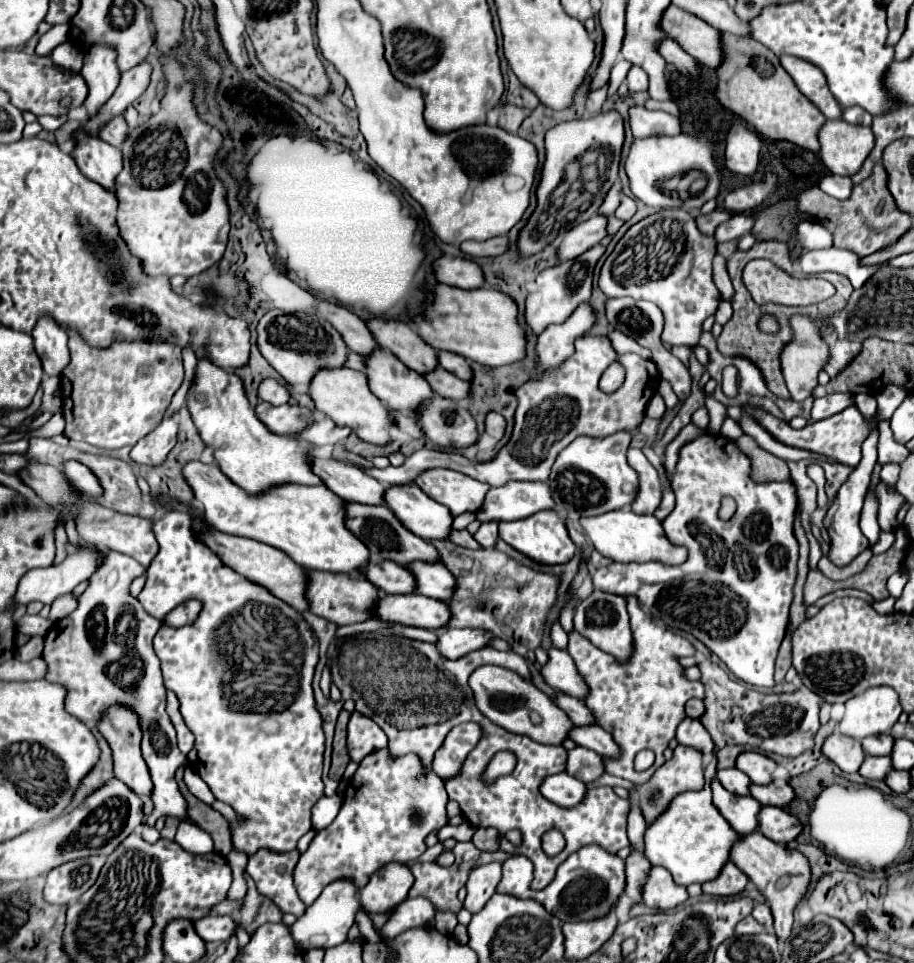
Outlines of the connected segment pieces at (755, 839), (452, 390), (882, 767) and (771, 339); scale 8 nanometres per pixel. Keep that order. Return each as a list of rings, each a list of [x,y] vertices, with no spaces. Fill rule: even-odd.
[[[753,832],[753,836],[743,836],[743,844],[733,848],[731,862],[743,870],[757,890],[767,898],[775,918],[775,934],[779,938],[787,938],[793,928],[793,910],[807,896],[811,884],[811,864],[807,856],[799,850],[787,848],[785,844],[777,844],[767,836],[761,836],[761,832]]]
[[[437,368],[431,374],[425,374],[427,382],[431,384],[431,388],[435,390],[437,396],[449,398],[453,402],[461,402],[461,400],[469,400],[471,398],[471,384],[465,380],[459,380],[457,376],[453,376],[451,372],[445,372],[443,368]]]
[[[867,756],[865,764],[861,766],[861,776],[865,776],[867,780],[885,780],[887,774],[893,770],[893,764],[887,756],[883,758],[875,758],[875,756]]]
[[[737,240],[731,242],[731,244],[717,244],[717,252],[719,254],[725,254],[725,258],[729,258],[729,264],[727,264],[727,270],[729,270],[729,276],[731,276],[731,282],[733,282],[733,288],[735,288],[735,294],[731,298],[731,306],[733,306],[733,315],[731,319],[723,326],[723,330],[717,340],[719,344],[719,351],[726,356],[749,356],[755,364],[759,364],[767,384],[769,384],[769,390],[777,396],[777,398],[783,398],[783,400],[791,400],[789,396],[789,390],[785,386],[785,380],[783,380],[783,372],[781,372],[781,364],[779,364],[779,356],[783,352],[783,346],[787,346],[791,340],[793,340],[793,332],[789,326],[789,320],[791,316],[795,314],[805,314],[813,320],[821,318],[823,314],[825,316],[835,316],[837,312],[841,312],[849,300],[851,294],[847,296],[833,296],[829,300],[823,300],[819,304],[811,304],[811,306],[803,306],[803,308],[791,308],[791,306],[781,306],[781,304],[765,304],[765,306],[757,306],[754,300],[751,300],[749,292],[745,290],[743,282],[741,282],[741,272],[745,268],[745,264],[753,258],[769,258],[773,260],[775,264],[779,264],[779,242],[755,242],[751,250],[747,252],[741,252],[737,250]],[[763,312],[771,312],[779,318],[782,327],[779,334],[767,335],[760,331],[758,327],[758,320],[761,318]]]

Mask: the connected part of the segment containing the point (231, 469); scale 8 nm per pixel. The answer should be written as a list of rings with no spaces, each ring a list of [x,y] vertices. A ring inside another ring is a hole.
[[[201,358],[195,368],[193,386],[187,394],[187,408],[203,442],[213,448],[221,472],[247,494],[259,496],[283,484],[325,486],[313,472],[311,460],[315,458],[315,448],[303,446],[293,436],[269,432],[269,428],[255,416],[255,410],[245,396],[243,380],[235,372],[227,372],[211,360]]]

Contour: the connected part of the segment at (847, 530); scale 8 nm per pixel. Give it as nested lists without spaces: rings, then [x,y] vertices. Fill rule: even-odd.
[[[875,428],[875,430],[873,430],[873,436],[868,436],[867,440],[863,443],[861,464],[853,470],[853,474],[849,476],[849,480],[839,488],[835,502],[833,502],[831,508],[827,510],[825,528],[829,530],[829,536],[831,536],[829,560],[831,560],[835,566],[845,566],[845,564],[849,564],[849,562],[851,562],[855,556],[859,556],[865,548],[869,548],[869,540],[865,538],[865,534],[863,534],[861,528],[859,528],[859,516],[861,516],[865,492],[867,492],[867,488],[869,488],[869,482],[871,482],[871,472],[873,472],[875,464],[877,464],[878,437],[879,432]]]

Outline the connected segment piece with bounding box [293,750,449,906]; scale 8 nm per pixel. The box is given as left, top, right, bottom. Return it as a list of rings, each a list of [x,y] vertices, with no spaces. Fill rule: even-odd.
[[[381,750],[381,752],[371,752],[369,756],[365,756],[365,760],[361,760],[359,770],[355,772],[355,776],[351,778],[351,782],[345,788],[343,794],[343,806],[337,814],[337,818],[323,828],[313,842],[309,844],[309,848],[301,854],[297,868],[295,868],[295,888],[299,898],[309,906],[317,900],[317,896],[323,892],[325,886],[329,886],[335,880],[351,880],[357,890],[361,890],[371,874],[375,874],[379,868],[383,868],[389,862],[399,862],[399,864],[407,864],[417,860],[425,850],[425,836],[431,834],[433,830],[439,830],[447,824],[447,814],[445,814],[445,806],[447,806],[447,792],[445,792],[445,784],[437,774],[423,774],[423,764],[419,760],[417,754],[405,754],[399,756],[397,760],[393,760],[389,756],[389,750]],[[411,812],[419,812],[423,816],[423,822],[419,826],[413,824],[411,820]]]

